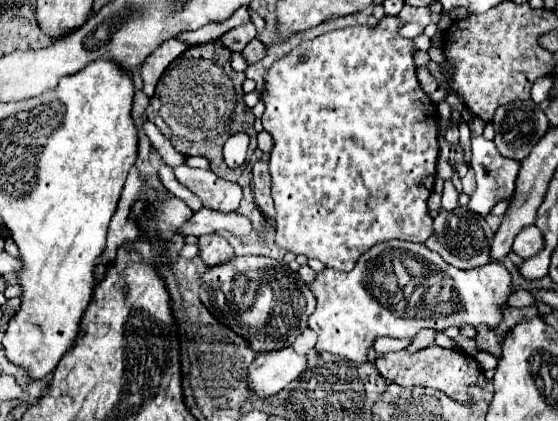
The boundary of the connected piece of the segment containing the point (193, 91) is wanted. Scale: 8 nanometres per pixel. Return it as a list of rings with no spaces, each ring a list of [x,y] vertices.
[[[219,39],[195,45],[193,57],[179,57],[173,65],[169,65],[167,73],[159,81],[155,95],[147,107],[147,119],[155,123],[163,135],[167,135],[173,147],[181,155],[201,155],[209,159],[213,171],[227,181],[237,181],[243,173],[245,165],[239,169],[231,169],[223,161],[223,145],[235,133],[247,133],[251,137],[249,147],[257,147],[257,133],[253,129],[253,111],[243,103],[243,81],[245,75],[237,73],[229,67],[231,51],[221,45]]]

